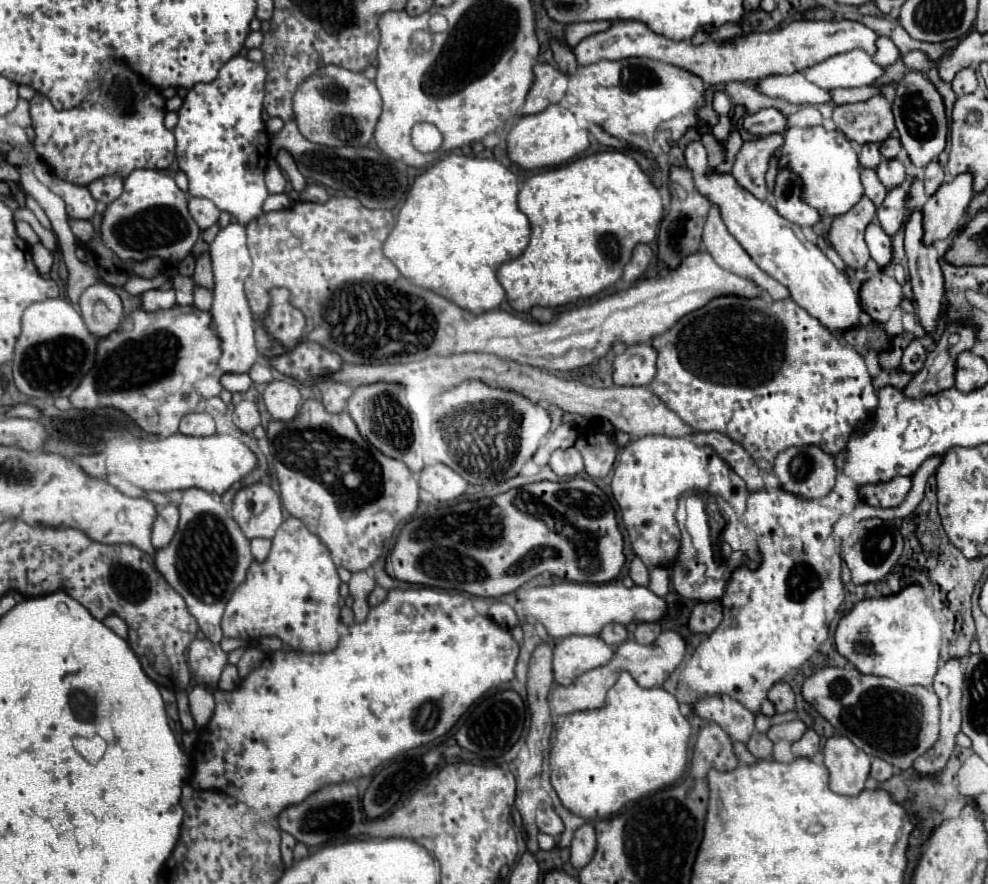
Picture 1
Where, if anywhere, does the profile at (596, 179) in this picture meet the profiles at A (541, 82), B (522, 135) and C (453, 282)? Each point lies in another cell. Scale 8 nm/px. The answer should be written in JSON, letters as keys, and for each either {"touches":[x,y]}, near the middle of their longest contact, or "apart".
{"A":"apart","B":{"touches":[563,163]},"C":{"touches":[523,249]}}

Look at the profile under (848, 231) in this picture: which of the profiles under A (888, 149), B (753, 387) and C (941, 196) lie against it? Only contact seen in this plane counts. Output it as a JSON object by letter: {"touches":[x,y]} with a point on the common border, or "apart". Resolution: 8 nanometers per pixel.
{"A":"apart","B":"apart","C":"apart"}

